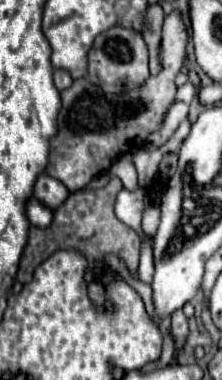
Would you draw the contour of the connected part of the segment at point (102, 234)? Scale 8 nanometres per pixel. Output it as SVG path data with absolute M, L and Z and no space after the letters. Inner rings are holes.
M112 178L110 184L104 188L86 188L86 190L70 194L68 200L56 210L54 220L48 228L44 228L44 230L40 230L36 226L30 228L28 244L24 248L24 256L22 256L20 270L18 270L18 280L22 284L30 282L38 264L42 264L56 250L70 250L70 248L80 250L90 262L90 266L86 270L86 282L92 282L92 266L96 260L104 262L106 252L120 254L124 258L126 266L130 268L130 272L134 272L138 268L140 236L136 230L132 230L130 226L126 226L124 222L120 222L116 218L114 200L116 200L116 178Z

